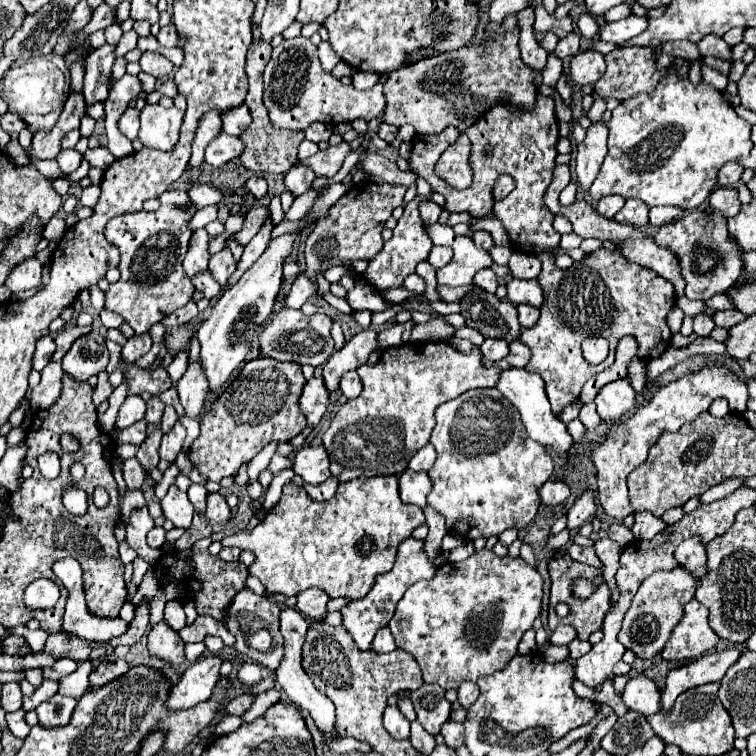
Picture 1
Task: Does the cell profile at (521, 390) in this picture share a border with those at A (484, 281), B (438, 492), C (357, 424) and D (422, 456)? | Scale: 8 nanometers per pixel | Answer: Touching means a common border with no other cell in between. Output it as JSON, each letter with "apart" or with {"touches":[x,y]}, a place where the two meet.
{"A":"apart","B":{"touches":[519,417]},"C":{"touches":[496,378]},"D":"apart"}

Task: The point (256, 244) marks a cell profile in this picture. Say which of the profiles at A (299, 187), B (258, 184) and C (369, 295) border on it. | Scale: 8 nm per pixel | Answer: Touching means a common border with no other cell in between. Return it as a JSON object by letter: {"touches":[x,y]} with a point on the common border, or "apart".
{"A":"apart","B":"apart","C":"apart"}

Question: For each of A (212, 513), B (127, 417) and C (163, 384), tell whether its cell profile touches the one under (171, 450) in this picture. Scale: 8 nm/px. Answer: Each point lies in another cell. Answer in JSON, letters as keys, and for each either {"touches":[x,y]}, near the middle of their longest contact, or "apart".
{"A":"apart","B":"apart","C":"apart"}

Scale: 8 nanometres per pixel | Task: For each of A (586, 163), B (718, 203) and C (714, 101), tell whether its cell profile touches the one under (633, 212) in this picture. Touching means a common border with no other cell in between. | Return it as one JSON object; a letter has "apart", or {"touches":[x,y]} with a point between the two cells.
{"A":"apart","B":"apart","C":{"touches":[639,199]}}

